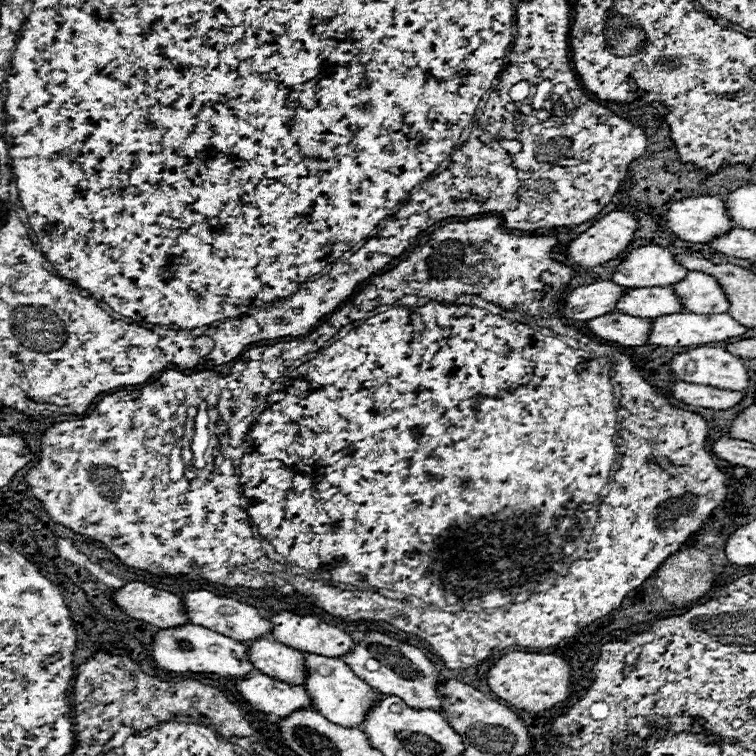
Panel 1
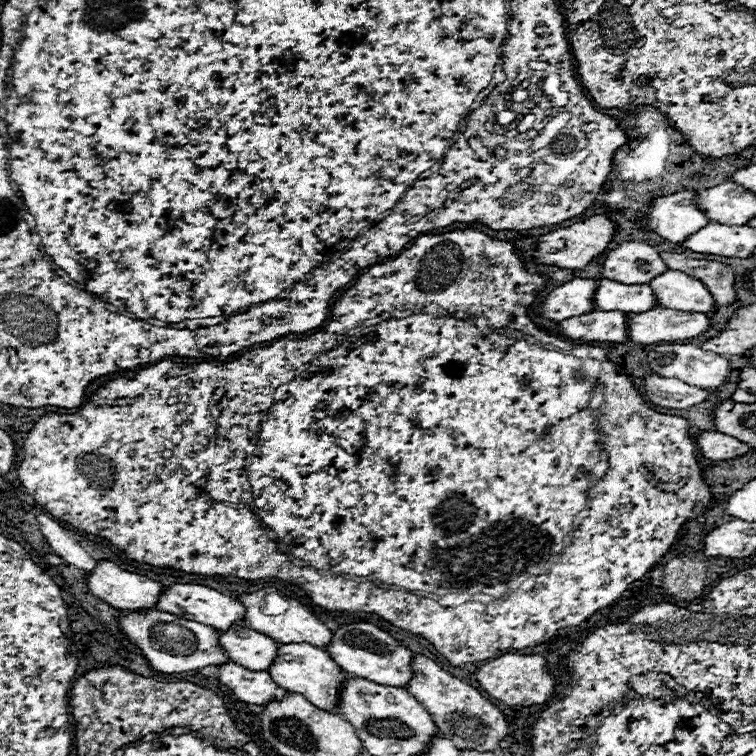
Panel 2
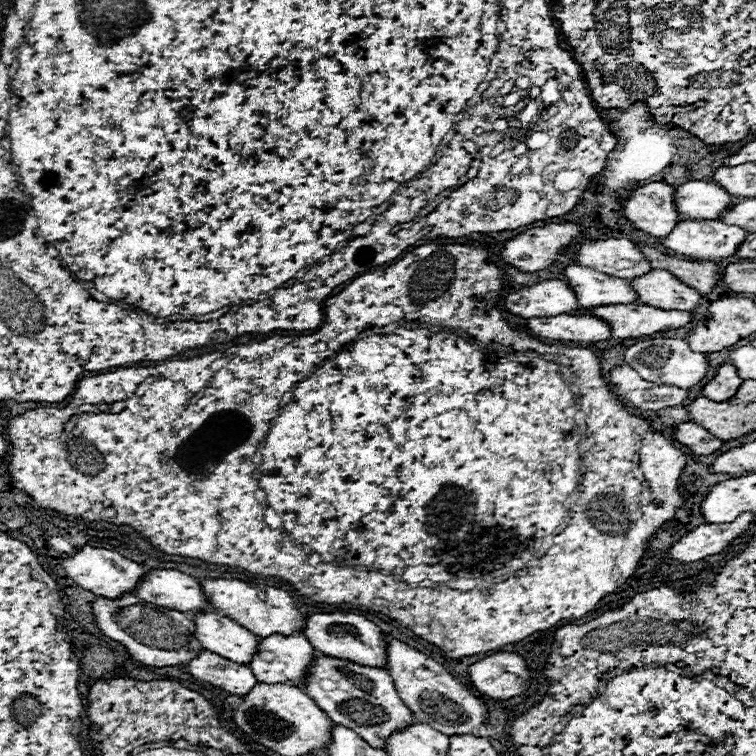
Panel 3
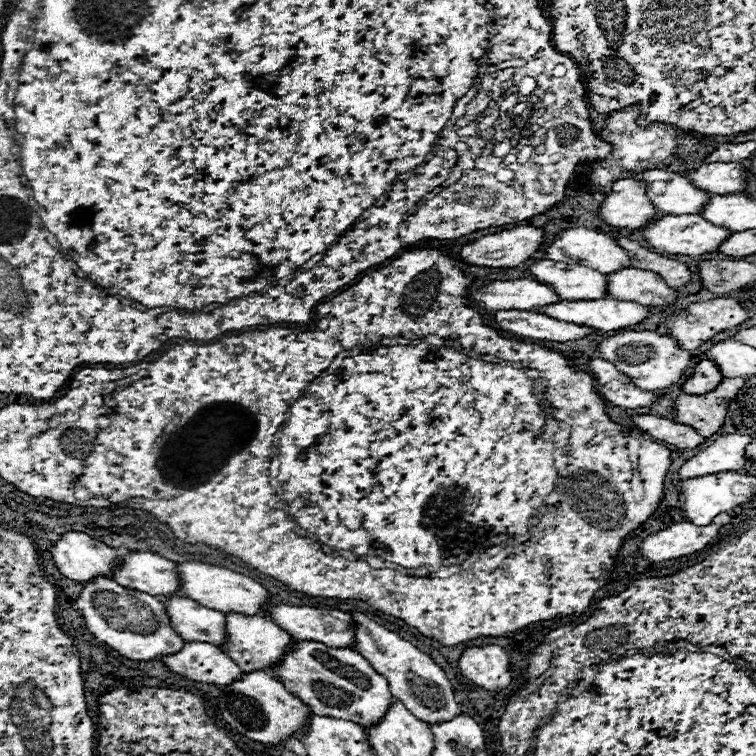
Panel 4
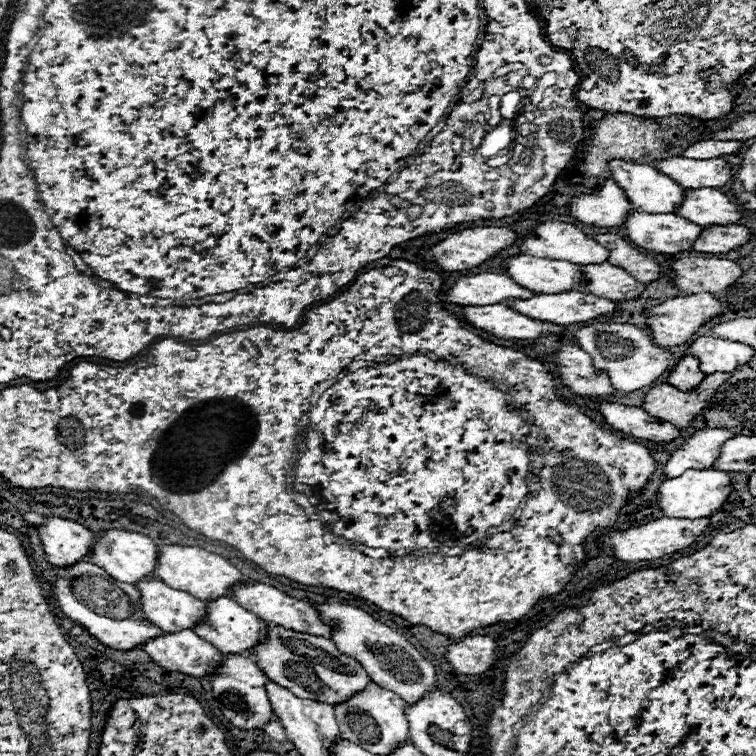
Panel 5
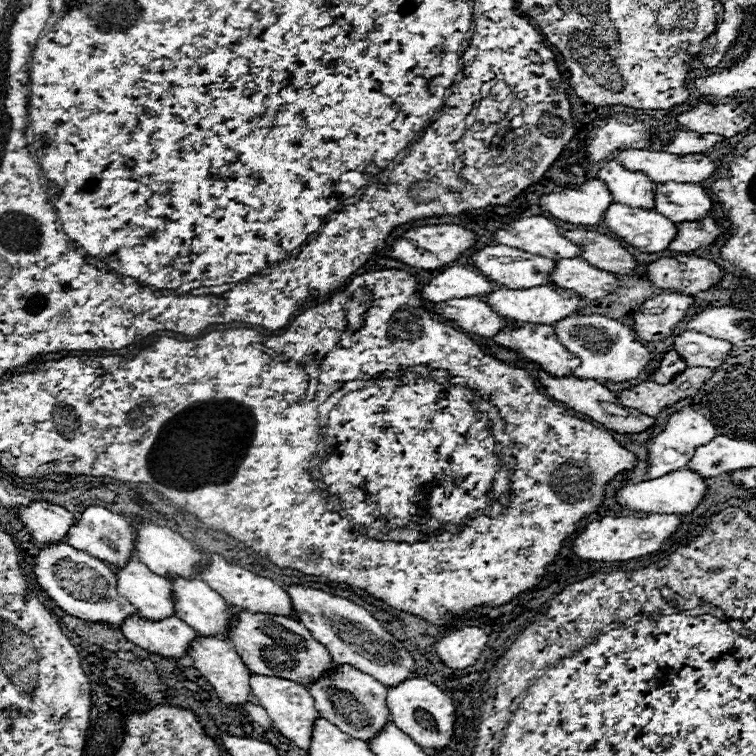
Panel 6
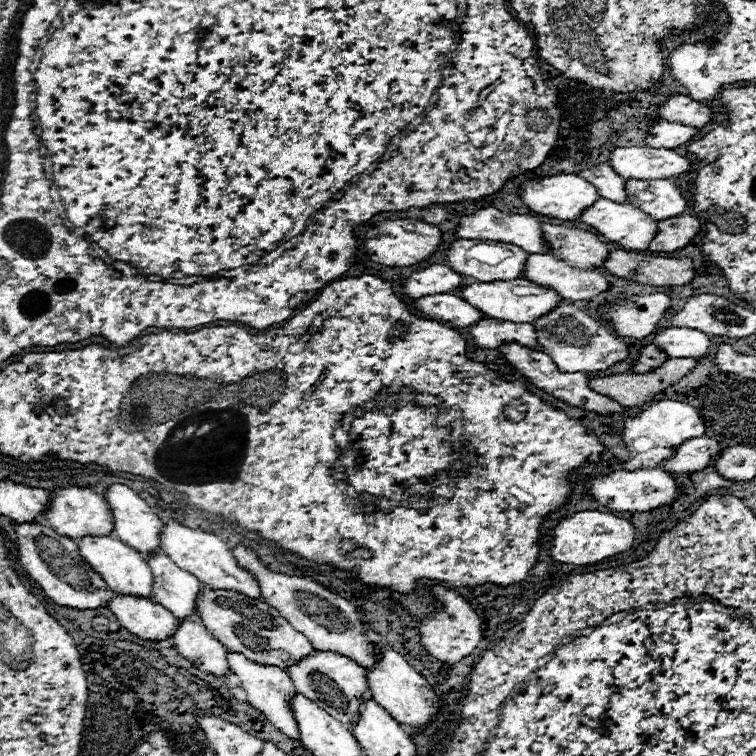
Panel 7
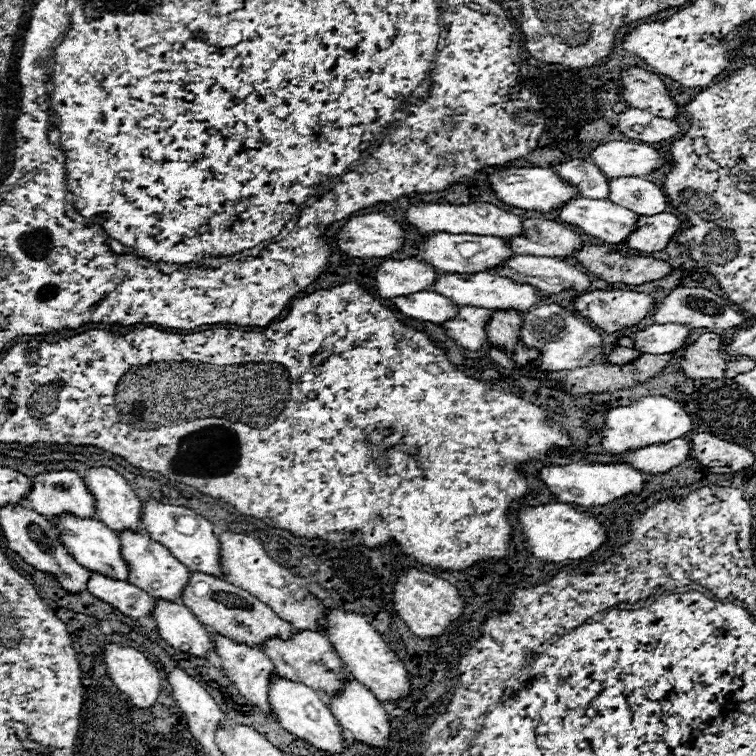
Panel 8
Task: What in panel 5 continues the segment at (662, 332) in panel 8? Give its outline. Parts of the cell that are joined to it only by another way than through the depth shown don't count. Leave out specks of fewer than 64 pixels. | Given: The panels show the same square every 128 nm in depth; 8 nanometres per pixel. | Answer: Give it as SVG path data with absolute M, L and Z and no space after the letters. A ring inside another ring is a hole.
M698 336L688 344L686 350L690 356L700 360L700 370L706 374L712 372L736 372L742 364L750 362L754 350L740 342L730 342L724 338Z

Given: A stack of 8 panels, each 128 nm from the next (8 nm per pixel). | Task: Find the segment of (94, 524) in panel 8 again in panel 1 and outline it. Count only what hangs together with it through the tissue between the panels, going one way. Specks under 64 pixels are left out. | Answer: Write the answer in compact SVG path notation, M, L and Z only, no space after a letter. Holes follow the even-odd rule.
M256 638L248 642L250 662L258 672L286 680L286 684L304 684L304 660L302 652L280 644L272 638Z

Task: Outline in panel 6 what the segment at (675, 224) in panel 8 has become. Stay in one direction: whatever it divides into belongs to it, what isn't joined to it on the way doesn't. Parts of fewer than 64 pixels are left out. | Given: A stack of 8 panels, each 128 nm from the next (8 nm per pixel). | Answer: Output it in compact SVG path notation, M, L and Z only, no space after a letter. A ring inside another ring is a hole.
M704 218L704 220L696 220L696 222L680 222L678 234L676 234L674 242L670 242L668 250L692 252L700 246L702 248L710 246L722 232L724 232L724 228L720 224L716 224L712 218Z

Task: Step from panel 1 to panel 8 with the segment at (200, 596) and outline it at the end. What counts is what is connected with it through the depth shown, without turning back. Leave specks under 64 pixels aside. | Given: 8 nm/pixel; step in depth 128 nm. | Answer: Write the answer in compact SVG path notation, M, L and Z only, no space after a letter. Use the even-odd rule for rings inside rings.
M54 470L34 476L26 500L30 508L42 512L46 518L62 512L94 518L94 498L84 480L72 470Z

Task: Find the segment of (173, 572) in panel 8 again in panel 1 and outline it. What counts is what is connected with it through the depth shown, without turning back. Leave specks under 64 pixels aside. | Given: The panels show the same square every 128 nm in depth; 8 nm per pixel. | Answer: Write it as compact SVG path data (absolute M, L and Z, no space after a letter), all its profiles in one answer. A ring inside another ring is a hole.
M308 652L306 654L306 692L310 692L310 700L314 700L314 708L322 712L328 720L334 720L334 724L342 724L346 728L360 726L372 700L380 698L382 694L368 686L364 680L360 680L340 658L328 658Z

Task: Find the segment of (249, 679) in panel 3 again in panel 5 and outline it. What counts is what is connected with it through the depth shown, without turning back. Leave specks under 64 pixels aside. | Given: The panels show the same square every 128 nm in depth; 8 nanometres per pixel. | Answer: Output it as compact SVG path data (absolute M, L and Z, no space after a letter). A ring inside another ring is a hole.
M188 628L178 632L164 632L162 636L148 640L142 650L148 652L150 658L162 668L190 676L206 676L222 662L220 650Z

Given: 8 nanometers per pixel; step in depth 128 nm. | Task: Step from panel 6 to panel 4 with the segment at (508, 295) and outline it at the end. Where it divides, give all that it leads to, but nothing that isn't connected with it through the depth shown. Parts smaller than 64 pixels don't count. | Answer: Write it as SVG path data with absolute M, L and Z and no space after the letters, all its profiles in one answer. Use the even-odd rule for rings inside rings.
M612 298L560 300L560 302L538 308L538 312L546 316L554 316L556 320L562 320L562 322L586 324L590 328L604 330L604 332L630 328L648 316L646 306L638 302L622 302Z

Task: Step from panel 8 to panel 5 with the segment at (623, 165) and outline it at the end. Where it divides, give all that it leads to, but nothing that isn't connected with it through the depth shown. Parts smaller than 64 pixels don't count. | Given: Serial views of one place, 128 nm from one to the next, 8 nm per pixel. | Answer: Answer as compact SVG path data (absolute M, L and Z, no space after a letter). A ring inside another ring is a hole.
M664 158L652 164L658 172L674 176L684 188L720 188L726 186L732 178L732 168L722 158L712 160L694 160L694 158Z

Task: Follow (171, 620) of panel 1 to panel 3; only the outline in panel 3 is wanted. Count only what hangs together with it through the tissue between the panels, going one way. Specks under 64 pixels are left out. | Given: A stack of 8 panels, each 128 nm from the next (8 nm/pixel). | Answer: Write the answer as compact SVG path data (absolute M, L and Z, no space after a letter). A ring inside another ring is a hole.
M88 544L82 548L76 548L72 556L64 556L62 568L66 570L66 576L72 578L80 588L90 590L96 596L110 596L110 598L118 598L122 592L132 592L132 588L138 584L138 578L142 578L146 572L140 564L128 560L116 550L94 548Z

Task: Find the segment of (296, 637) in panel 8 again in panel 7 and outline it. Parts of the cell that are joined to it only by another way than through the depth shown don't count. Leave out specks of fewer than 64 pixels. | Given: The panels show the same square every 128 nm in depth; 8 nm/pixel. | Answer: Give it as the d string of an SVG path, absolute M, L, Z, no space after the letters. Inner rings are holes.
M314 650L310 656L298 660L294 666L288 666L286 672L294 680L294 688L308 696L312 702L316 702L322 710L330 712L330 716L336 716L342 724L350 724L352 720L358 720L358 706L364 698L372 698L368 686L366 686L366 672L362 666L358 666L348 656L330 652L330 650Z

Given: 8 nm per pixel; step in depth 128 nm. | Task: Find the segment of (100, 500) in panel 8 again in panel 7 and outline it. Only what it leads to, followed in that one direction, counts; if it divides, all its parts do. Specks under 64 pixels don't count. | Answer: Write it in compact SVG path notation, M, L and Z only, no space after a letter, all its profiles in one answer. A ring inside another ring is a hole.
M112 484L104 492L114 514L112 532L130 544L136 552L156 552L160 548L162 520L152 508L126 484Z

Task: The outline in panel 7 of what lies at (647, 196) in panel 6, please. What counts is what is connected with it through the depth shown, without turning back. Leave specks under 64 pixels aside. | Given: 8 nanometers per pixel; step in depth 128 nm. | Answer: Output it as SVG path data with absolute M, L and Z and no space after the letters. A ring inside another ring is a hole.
M598 164L588 170L578 172L584 180L590 180L598 192L600 198L610 198L618 202L626 202L626 192L624 192L624 178L620 178L608 164Z

